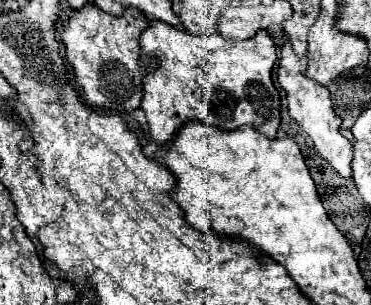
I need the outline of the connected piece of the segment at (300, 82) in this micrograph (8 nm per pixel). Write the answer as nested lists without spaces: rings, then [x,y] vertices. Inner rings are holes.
[[[288,34],[282,36],[282,46],[280,46],[280,62],[278,62],[278,84],[282,90],[286,90],[286,100],[288,100],[288,112],[290,116],[296,118],[296,122],[302,126],[302,130],[314,140],[314,148],[322,158],[326,158],[332,166],[320,166],[320,168],[308,168],[308,170],[328,170],[332,168],[334,172],[342,178],[350,178],[350,160],[352,160],[352,144],[348,138],[340,134],[340,124],[342,120],[334,114],[330,94],[324,86],[318,82],[306,78],[302,72],[306,68],[306,56],[298,56],[290,44]]]

